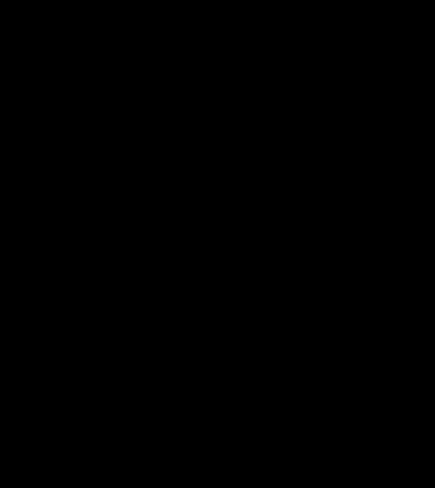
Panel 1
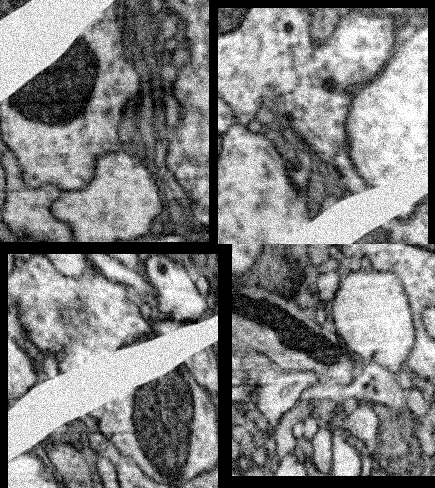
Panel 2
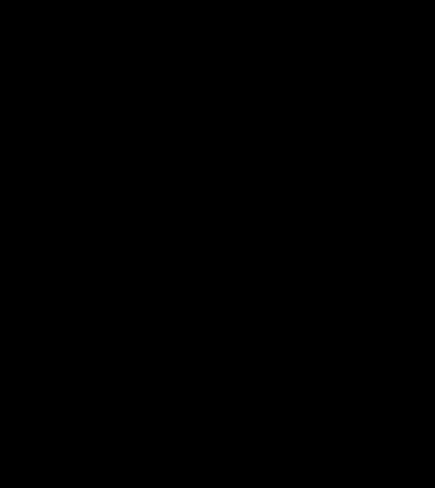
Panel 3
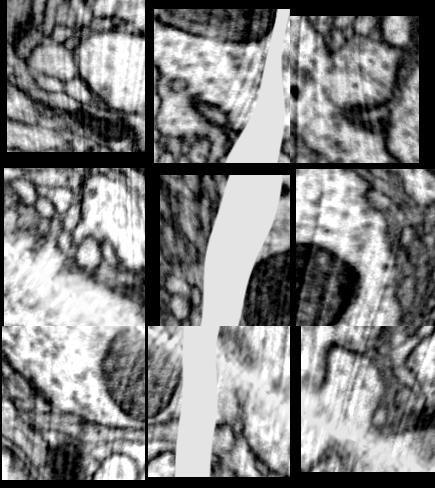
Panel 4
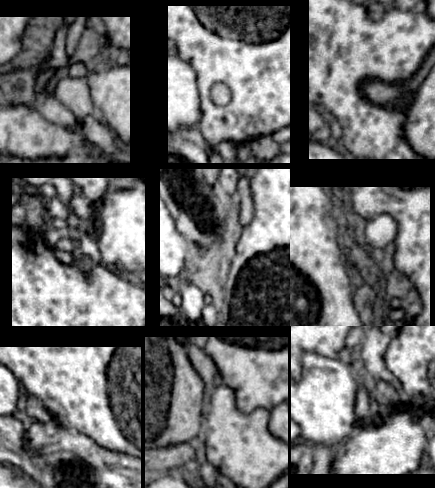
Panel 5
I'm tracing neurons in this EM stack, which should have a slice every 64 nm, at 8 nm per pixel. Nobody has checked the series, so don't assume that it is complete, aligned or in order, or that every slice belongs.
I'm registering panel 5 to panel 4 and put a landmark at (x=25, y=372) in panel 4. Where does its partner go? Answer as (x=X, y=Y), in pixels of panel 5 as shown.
(x=44, y=393)

